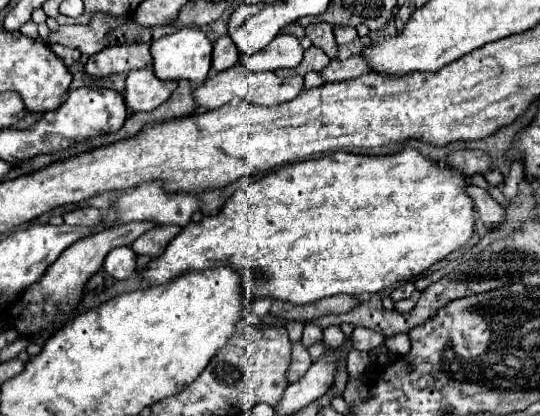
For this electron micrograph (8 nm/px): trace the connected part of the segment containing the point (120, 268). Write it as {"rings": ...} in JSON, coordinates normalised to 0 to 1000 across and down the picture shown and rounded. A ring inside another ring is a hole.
{"rings":[[[241,594],[207,599],[207,603],[196,613],[193,651],[196,651],[207,671],[215,671],[215,675],[237,671],[237,666],[252,651],[252,608],[244,608]]]}

